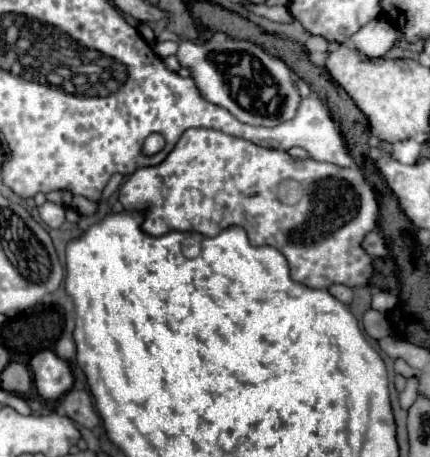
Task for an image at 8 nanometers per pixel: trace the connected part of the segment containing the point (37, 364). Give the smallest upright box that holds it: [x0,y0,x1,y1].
[29,350,73,398]

